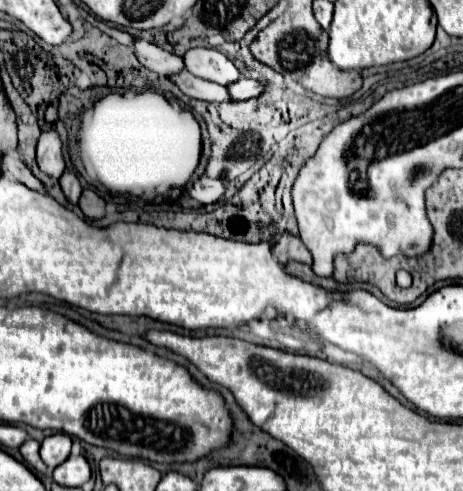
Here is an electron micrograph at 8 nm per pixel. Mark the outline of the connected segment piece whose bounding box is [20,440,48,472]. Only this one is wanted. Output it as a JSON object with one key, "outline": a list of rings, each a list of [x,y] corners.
{"outline":[[[26,440],[26,442],[20,446],[20,454],[22,454],[22,458],[24,458],[30,466],[34,466],[38,472],[46,472],[48,468],[46,468],[46,464],[44,464],[42,458],[40,458],[38,448],[40,448],[40,444],[38,444],[36,440]]]}

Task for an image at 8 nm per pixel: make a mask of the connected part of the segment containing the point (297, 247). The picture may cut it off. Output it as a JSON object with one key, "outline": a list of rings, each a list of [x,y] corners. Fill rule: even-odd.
{"outline":[[[282,234],[280,240],[274,244],[272,248],[274,256],[280,260],[282,266],[286,266],[288,262],[302,262],[302,264],[312,264],[312,254],[308,252],[308,248],[304,248],[302,240],[292,236],[292,234]]]}

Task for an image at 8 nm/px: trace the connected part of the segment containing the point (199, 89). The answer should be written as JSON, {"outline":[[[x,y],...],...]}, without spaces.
{"outline":[[[188,70],[178,72],[176,76],[168,76],[168,78],[190,98],[198,98],[198,100],[206,100],[206,102],[226,102],[226,100],[230,100],[226,86],[196,78]]]}

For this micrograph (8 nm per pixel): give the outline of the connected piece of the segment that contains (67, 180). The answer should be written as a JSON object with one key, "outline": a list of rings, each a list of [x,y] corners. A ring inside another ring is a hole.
{"outline":[[[64,170],[64,174],[60,176],[60,186],[62,186],[66,198],[70,202],[78,204],[78,198],[82,194],[82,186],[80,186],[80,180],[78,180],[78,176],[76,176],[74,170]]]}

